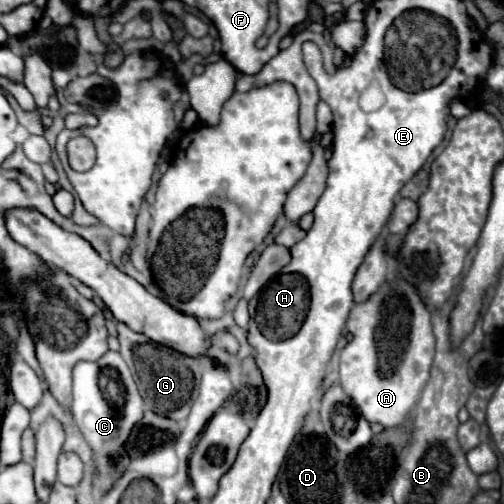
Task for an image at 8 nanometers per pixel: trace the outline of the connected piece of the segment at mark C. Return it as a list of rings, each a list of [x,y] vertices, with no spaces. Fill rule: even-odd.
[[[108,352],[104,354],[100,360],[96,362],[78,362],[74,366],[74,400],[72,400],[72,414],[76,418],[76,426],[78,430],[82,432],[82,436],[86,438],[86,442],[92,446],[94,454],[96,454],[96,460],[98,460],[98,482],[100,482],[100,490],[106,492],[124,472],[124,466],[126,466],[126,458],[124,458],[124,448],[122,444],[126,442],[132,426],[142,418],[142,412],[144,412],[144,402],[140,398],[140,392],[136,388],[136,382],[132,378],[132,372],[128,368],[128,364],[118,358],[118,352]],[[112,354],[112,356],[110,356]],[[106,368],[114,368],[118,370],[120,378],[122,378],[122,384],[126,388],[126,406],[122,410],[118,410],[116,406],[112,406],[100,386],[98,386],[98,374],[100,370],[106,370]]]

